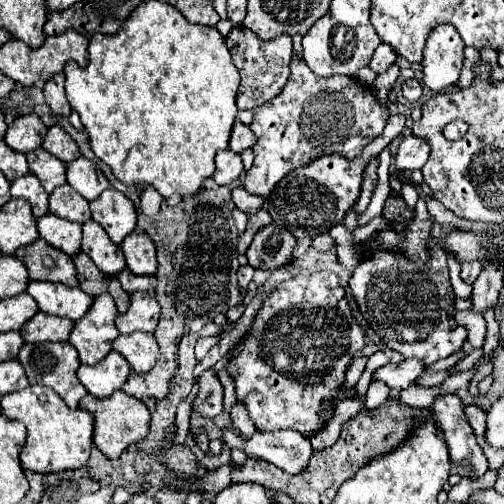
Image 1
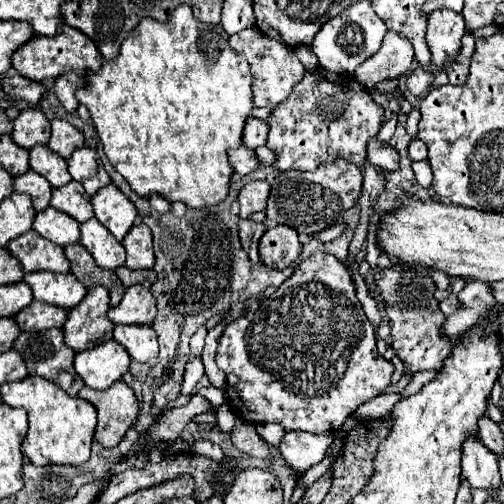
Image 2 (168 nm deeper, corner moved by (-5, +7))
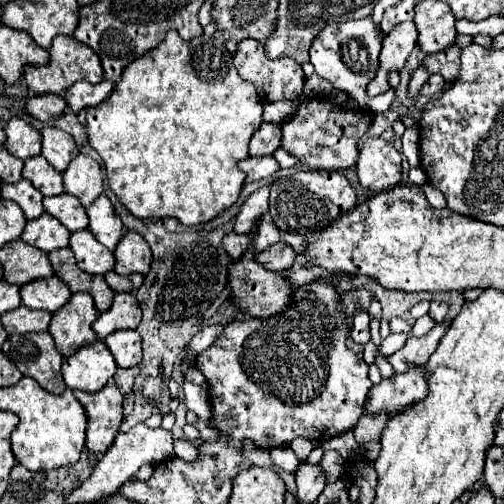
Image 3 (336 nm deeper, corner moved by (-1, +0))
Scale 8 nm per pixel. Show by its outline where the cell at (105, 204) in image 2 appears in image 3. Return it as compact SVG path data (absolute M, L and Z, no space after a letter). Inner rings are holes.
M102 193L88 209L86 209L88 217L90 217L90 233L110 251L116 249L116 243L122 237L122 221L116 215L110 199Z

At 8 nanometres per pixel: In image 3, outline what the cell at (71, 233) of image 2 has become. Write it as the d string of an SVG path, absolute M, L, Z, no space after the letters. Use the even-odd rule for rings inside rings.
M42 213L38 219L28 221L20 235L24 243L38 247L46 253L68 247L68 237L70 237L70 231L58 219L52 219L52 215L48 213Z

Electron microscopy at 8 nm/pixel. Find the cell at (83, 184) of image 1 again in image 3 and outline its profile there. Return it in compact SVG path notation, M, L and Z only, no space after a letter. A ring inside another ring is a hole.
M80 153L78 157L74 157L62 177L64 191L68 195L74 195L84 207L88 207L102 193L104 173L100 165L88 155Z

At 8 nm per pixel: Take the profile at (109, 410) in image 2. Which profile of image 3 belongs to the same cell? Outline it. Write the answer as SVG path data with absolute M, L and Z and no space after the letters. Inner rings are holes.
M108 383L98 393L74 391L76 399L86 409L86 449L90 453L104 453L124 419L122 415L122 393L114 383Z

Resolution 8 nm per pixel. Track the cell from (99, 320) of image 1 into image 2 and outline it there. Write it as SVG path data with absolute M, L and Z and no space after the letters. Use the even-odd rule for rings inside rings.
M106 288L88 290L86 298L68 312L68 320L64 324L66 344L74 348L74 352L84 352L94 348L96 344L104 344L112 340L114 322L108 318L110 300Z

